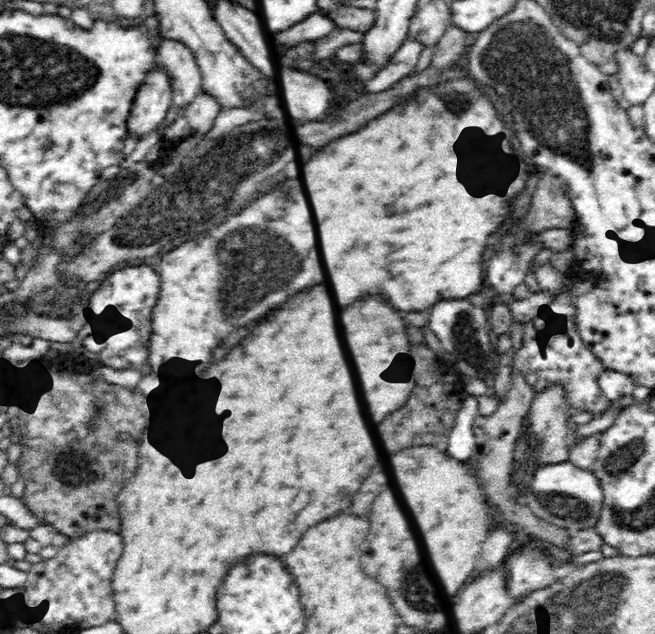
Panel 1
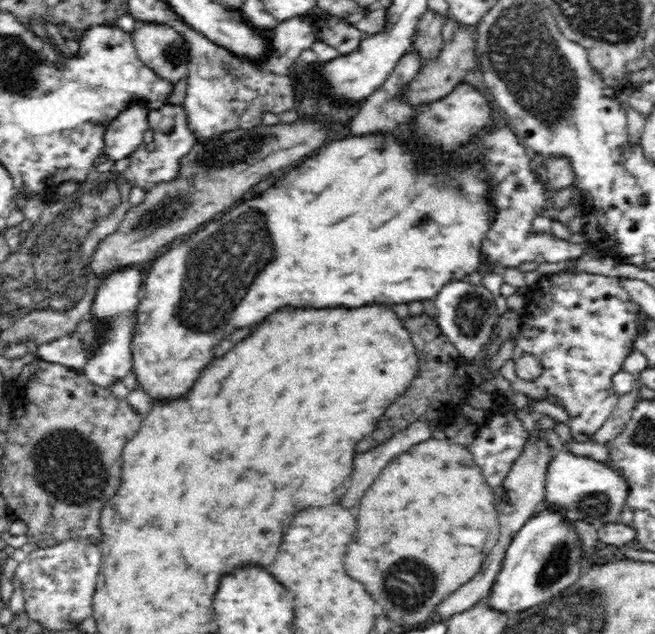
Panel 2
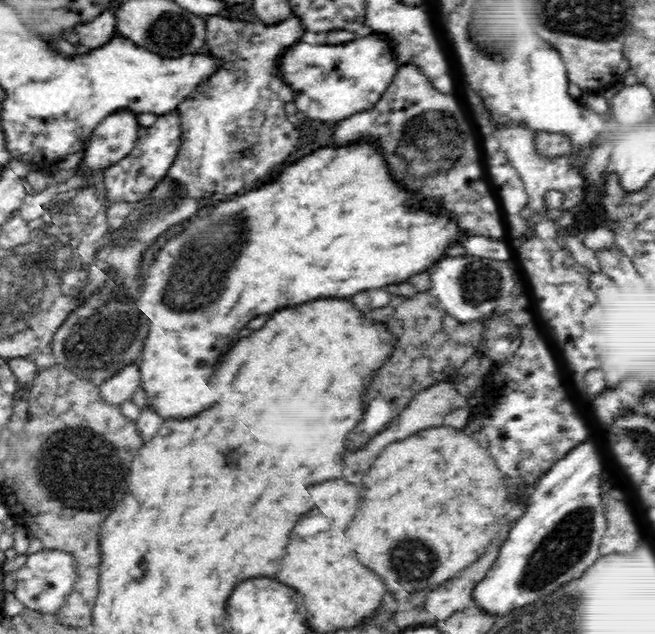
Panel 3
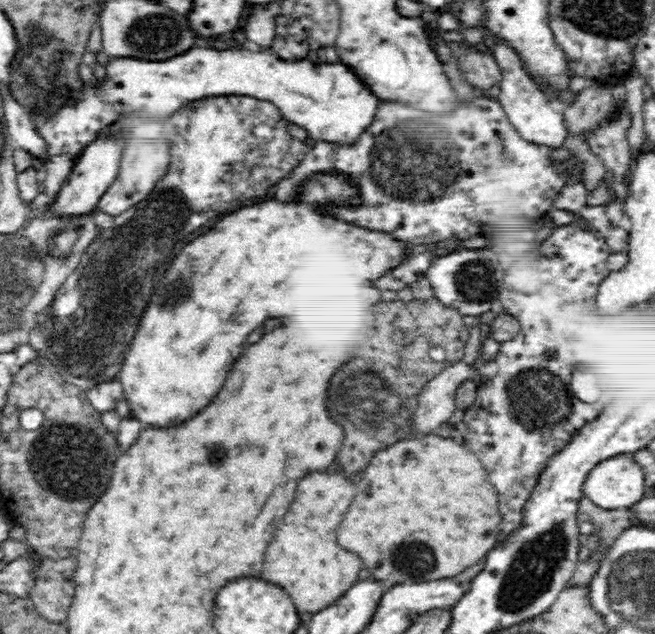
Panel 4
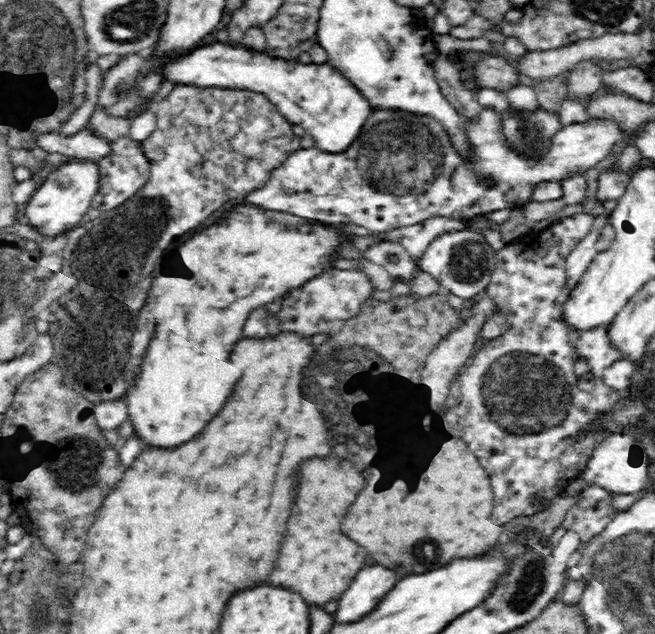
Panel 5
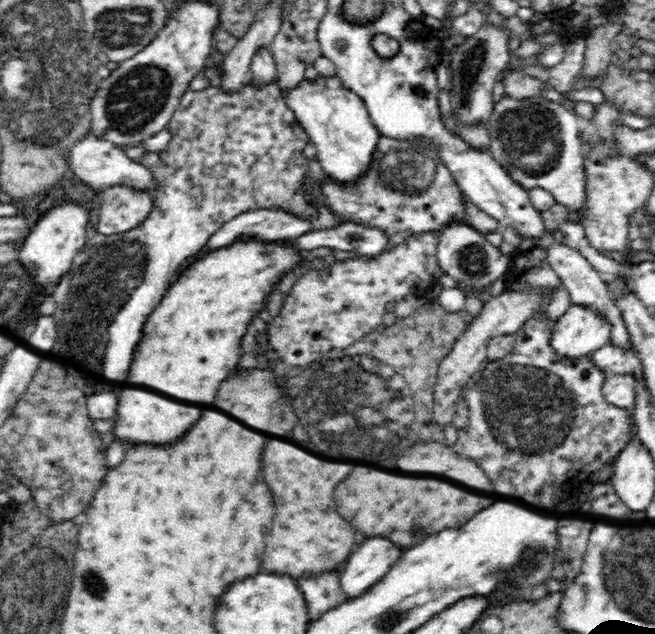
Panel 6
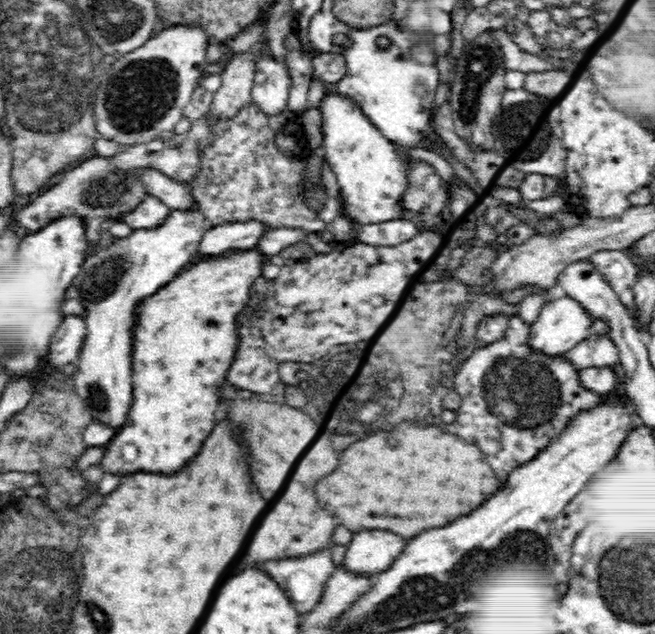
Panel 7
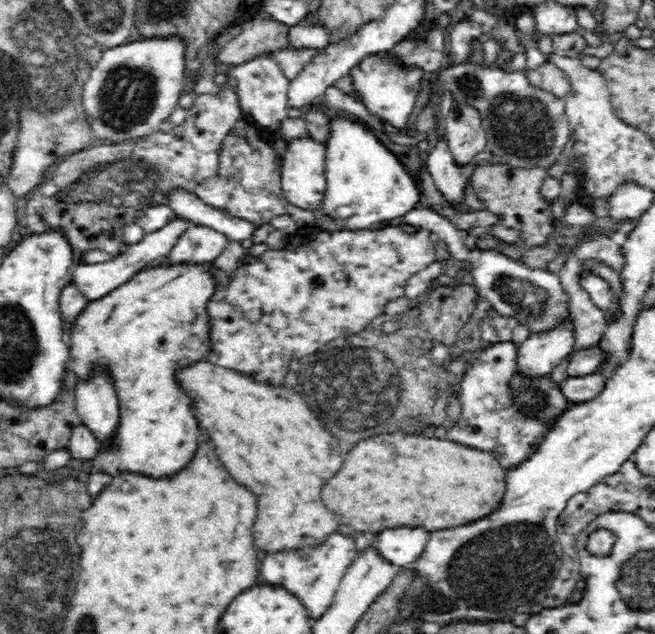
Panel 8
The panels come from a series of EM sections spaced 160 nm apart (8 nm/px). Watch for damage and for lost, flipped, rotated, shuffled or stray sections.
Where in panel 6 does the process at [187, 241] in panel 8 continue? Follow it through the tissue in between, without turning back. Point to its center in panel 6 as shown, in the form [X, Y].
[264, 225]

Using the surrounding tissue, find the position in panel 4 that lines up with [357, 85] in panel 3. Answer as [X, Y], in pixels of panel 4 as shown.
[345, 100]

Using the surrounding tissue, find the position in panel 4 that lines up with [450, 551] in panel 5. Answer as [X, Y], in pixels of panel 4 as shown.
[441, 546]

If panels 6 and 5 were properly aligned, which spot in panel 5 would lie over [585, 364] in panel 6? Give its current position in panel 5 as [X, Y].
[578, 351]

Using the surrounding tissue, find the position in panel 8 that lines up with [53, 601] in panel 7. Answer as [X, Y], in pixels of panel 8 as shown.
[48, 597]

